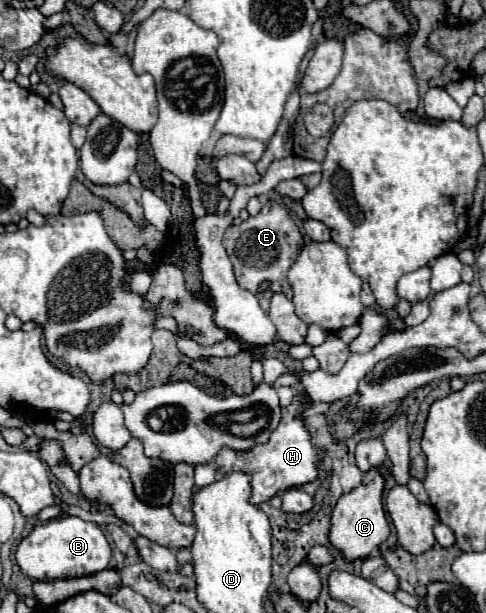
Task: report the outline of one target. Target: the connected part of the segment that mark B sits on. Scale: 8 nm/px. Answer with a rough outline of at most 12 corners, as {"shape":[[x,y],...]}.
{"shape":[[70,515],[36,525],[16,547],[22,573],[106,569],[100,525]]}

